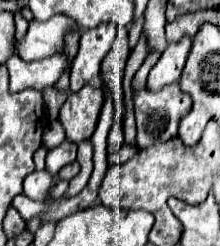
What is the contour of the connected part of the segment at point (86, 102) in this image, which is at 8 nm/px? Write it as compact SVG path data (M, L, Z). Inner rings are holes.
M86 84L78 92L70 92L60 108L60 122L70 142L88 140L94 134L98 114L104 102L104 92Z

